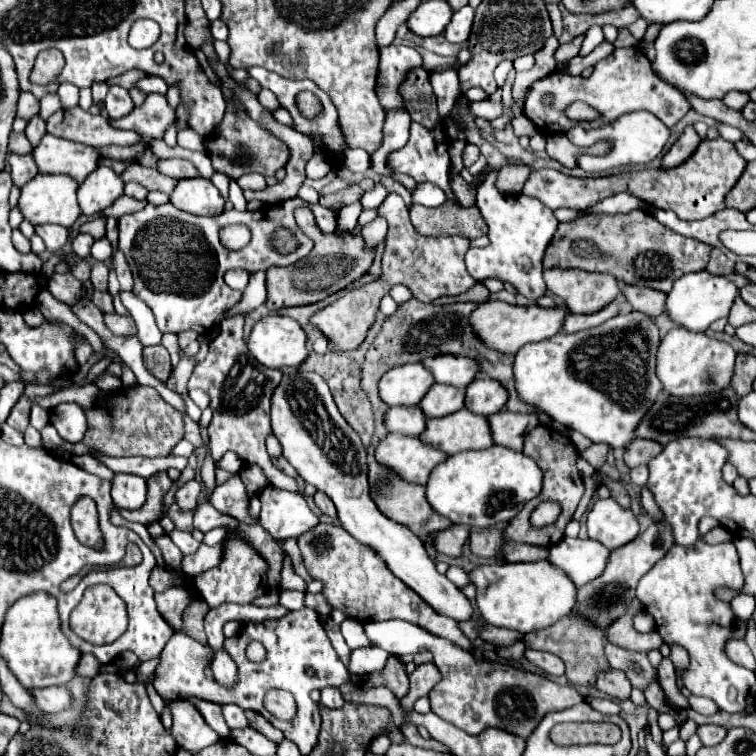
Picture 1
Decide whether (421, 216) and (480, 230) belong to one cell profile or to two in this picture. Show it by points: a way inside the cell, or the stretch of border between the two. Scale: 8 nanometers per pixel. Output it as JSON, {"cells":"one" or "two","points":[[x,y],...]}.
{"cells":"one","points":[[451,223]]}

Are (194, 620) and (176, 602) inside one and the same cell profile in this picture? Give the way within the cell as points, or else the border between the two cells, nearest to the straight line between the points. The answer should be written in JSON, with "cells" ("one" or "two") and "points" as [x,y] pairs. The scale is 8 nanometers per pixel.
{"cells":"two","points":[[183,632],[183,613],[184,610],[187,608],[187,605],[191,604],[192,598]]}

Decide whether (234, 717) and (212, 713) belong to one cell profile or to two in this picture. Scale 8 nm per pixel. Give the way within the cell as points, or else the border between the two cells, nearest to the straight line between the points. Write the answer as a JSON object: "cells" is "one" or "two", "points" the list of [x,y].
{"cells":"two","points":[[221,705],[224,720],[226,721],[226,724],[231,728],[231,730]]}

